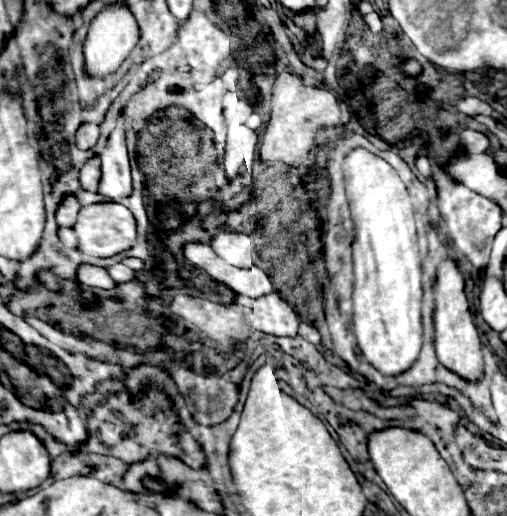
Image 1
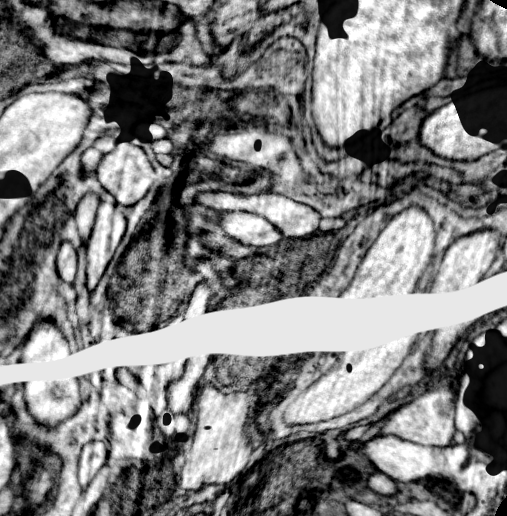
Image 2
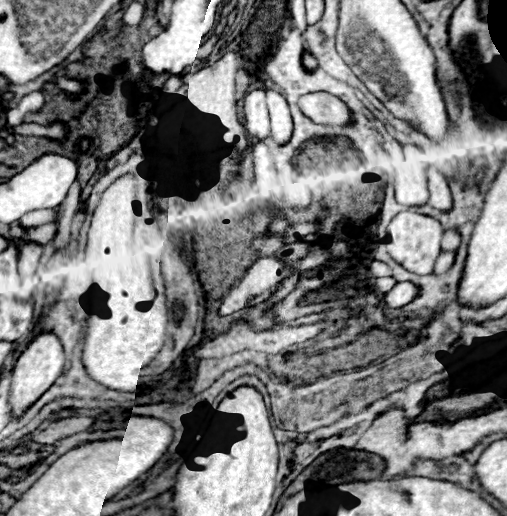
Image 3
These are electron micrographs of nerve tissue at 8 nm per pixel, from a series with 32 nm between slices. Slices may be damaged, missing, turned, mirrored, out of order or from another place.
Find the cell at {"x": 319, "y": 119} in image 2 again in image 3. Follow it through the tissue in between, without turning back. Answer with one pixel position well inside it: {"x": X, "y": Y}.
{"x": 230, "y": 486}

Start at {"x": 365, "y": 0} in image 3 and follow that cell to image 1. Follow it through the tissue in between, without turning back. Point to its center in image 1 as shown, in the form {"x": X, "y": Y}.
{"x": 110, "y": 35}

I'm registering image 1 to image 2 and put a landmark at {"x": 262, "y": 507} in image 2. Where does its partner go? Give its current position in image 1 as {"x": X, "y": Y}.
{"x": 379, "y": 80}

